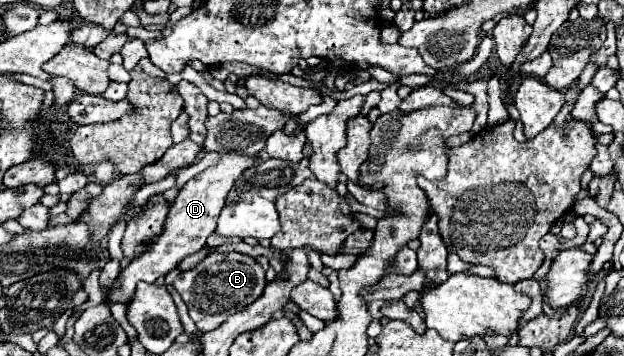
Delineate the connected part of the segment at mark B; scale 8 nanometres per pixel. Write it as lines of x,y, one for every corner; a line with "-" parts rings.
230,252
230,254
208,254
198,266
182,272
174,280
174,290
182,296
190,310
190,318
196,322
200,332
214,330
224,322
224,314
236,314
238,310
252,304
266,286
264,268
250,256

